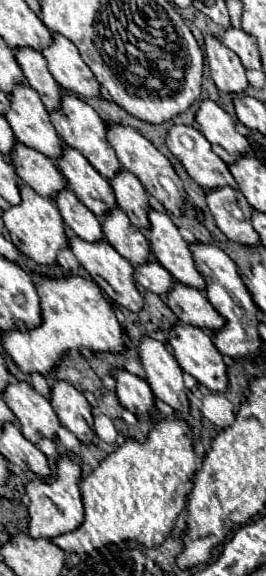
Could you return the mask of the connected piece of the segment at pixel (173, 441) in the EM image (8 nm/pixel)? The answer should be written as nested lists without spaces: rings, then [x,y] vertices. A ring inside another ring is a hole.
[[[161,421],[143,443],[125,441],[81,481],[85,521],[75,531],[51,539],[51,543],[65,553],[77,555],[127,539],[145,547],[157,547],[169,537],[175,519],[183,511],[195,471],[197,459],[191,427],[185,421]]]

